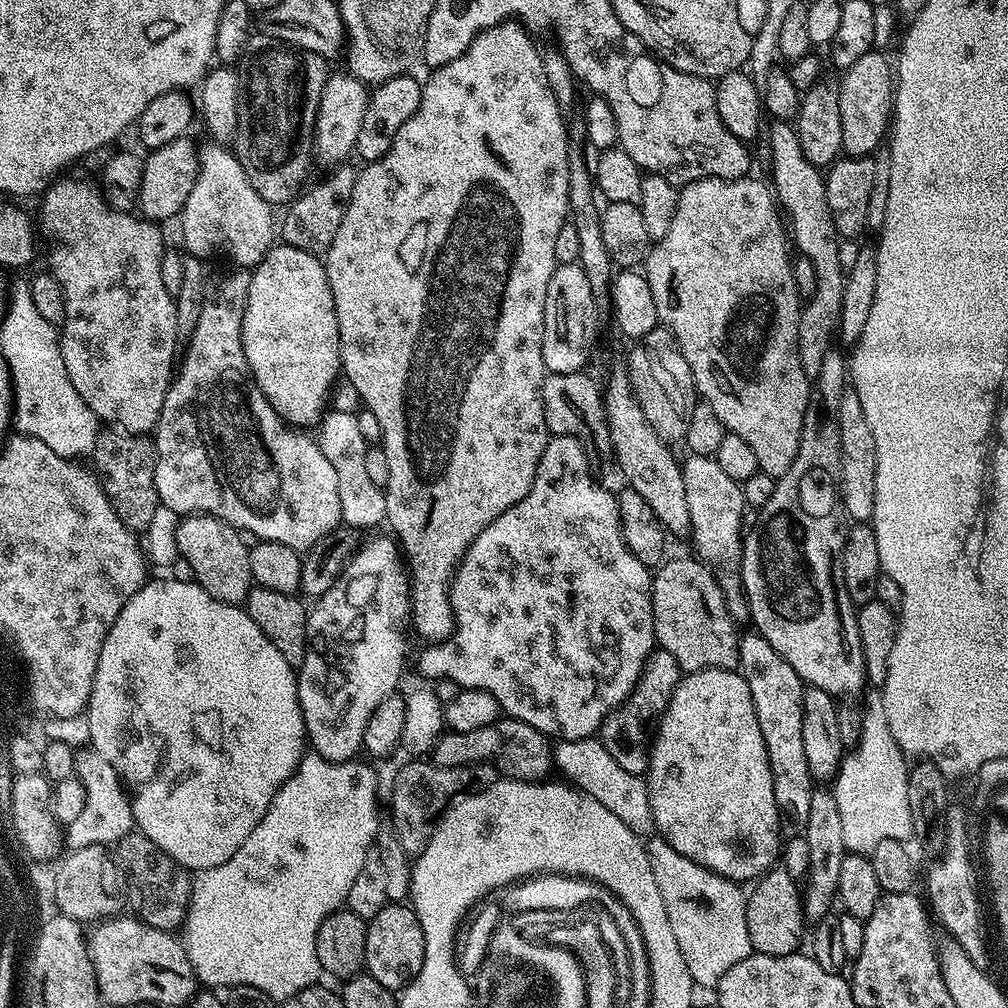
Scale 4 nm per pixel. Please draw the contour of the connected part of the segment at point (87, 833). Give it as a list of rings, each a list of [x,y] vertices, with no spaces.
[[[90,746],[81,747],[76,754],[75,777],[84,787],[86,802],[82,806],[82,814],[78,814],[78,818],[74,818],[74,822],[66,826],[66,844],[69,849],[99,844],[112,846],[125,834],[133,831],[132,801],[129,793],[114,766],[110,766],[110,762],[102,758],[102,754],[98,754]]]

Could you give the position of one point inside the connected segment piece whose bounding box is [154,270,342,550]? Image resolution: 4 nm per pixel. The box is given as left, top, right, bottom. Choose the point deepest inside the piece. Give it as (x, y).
(221, 450)

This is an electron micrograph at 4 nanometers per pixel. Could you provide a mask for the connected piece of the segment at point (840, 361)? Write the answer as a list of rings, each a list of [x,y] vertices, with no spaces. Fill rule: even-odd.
[[[829,350],[822,358],[822,366],[814,377],[814,399],[809,403],[804,415],[802,438],[798,442],[798,454],[794,454],[794,462],[790,462],[790,470],[786,470],[786,474],[782,474],[777,479],[774,494],[770,494],[770,502],[766,502],[766,506],[759,509],[757,516],[760,517],[757,518],[756,525],[752,529],[750,529],[751,527],[747,529],[740,549],[740,581],[744,587],[744,597],[748,599],[748,615],[751,623],[756,623],[753,624],[755,631],[764,636],[766,642],[770,642],[770,646],[774,646],[774,650],[778,650],[778,654],[782,654],[782,658],[786,658],[786,662],[790,662],[790,666],[794,666],[794,670],[800,675],[801,680],[807,687],[826,690],[826,694],[830,694],[833,698],[856,698],[859,692],[862,691],[861,693],[863,693],[866,688],[862,642],[858,638],[858,622],[856,621],[857,609],[848,602],[844,602],[844,605],[840,608],[842,596],[838,591],[838,576],[834,571],[838,564],[838,557],[844,547],[846,535],[846,523],[844,524],[846,513],[843,504],[840,502],[840,420],[837,419],[836,415],[842,407],[840,395],[843,394],[844,388],[846,392],[846,381],[849,376],[850,372],[846,367],[845,353],[843,356],[836,350]]]

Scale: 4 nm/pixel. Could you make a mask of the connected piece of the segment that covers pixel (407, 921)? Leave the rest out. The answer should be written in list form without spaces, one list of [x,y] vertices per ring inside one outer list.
[[[389,902],[378,914],[367,921],[366,954],[364,968],[367,975],[374,977],[382,986],[393,990],[403,988],[422,970],[426,958],[426,938],[418,914],[404,902]]]

